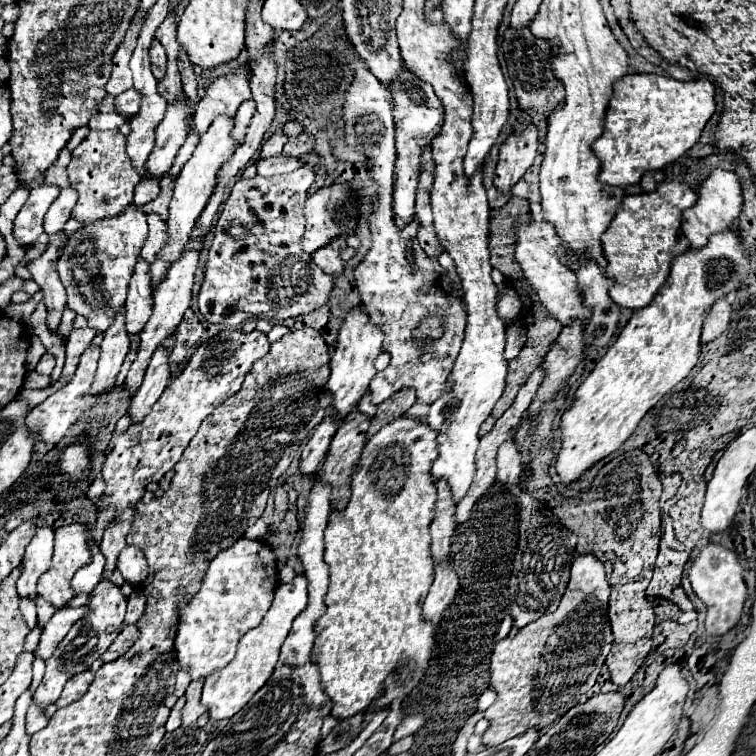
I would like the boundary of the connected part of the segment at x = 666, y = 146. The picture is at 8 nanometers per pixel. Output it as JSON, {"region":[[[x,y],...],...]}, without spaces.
{"region":[[[628,74],[612,84],[612,96],[604,118],[604,132],[592,144],[594,154],[598,154],[602,162],[602,182],[610,186],[632,186],[638,184],[644,172],[660,170],[666,164],[676,162],[682,154],[686,154],[700,138],[702,128],[716,112],[714,102],[714,84],[710,80],[692,80],[692,82],[678,82],[670,76],[660,74]]]}

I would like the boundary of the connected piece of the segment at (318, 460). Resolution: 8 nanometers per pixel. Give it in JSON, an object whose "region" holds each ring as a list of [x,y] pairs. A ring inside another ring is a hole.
{"region":[[[332,414],[326,416],[322,420],[322,424],[318,424],[314,436],[308,440],[308,444],[304,446],[304,450],[300,454],[300,472],[304,476],[314,476],[320,470],[320,466],[326,458],[326,450],[332,442],[332,436],[336,434],[336,430],[338,430],[338,420]]]}

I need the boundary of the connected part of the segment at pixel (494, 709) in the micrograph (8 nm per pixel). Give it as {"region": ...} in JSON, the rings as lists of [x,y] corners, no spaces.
{"region":[[[592,554],[576,556],[570,582],[554,614],[546,614],[514,638],[504,638],[492,654],[490,686],[498,692],[496,702],[484,712],[490,720],[482,744],[492,748],[530,728],[544,730],[578,704],[576,696],[586,694],[600,674],[610,654],[612,632],[608,622],[610,584],[606,582],[604,564]]]}

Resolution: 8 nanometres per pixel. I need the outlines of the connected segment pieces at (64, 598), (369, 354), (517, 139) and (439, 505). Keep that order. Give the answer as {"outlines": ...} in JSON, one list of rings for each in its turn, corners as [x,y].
{"outlines":[[[[70,524],[70,526],[62,526],[56,530],[56,540],[54,540],[54,556],[52,556],[52,568],[42,574],[42,578],[38,580],[38,594],[50,602],[56,610],[64,608],[76,594],[72,590],[72,576],[86,564],[90,564],[92,554],[88,548],[90,540],[90,530],[84,524]]],[[[358,308],[354,312],[348,314],[348,318],[344,320],[340,334],[338,334],[338,344],[334,348],[332,360],[330,360],[330,380],[326,382],[326,388],[332,392],[334,400],[332,400],[332,414],[338,420],[344,420],[352,410],[356,410],[360,398],[366,394],[370,380],[376,374],[374,368],[374,360],[380,354],[380,346],[382,346],[382,332],[376,330],[378,326],[374,326],[370,322],[370,316],[364,312],[364,308]]],[[[528,124],[522,132],[512,132],[500,148],[500,158],[494,174],[494,186],[508,194],[512,186],[526,174],[534,164],[538,148],[538,130]]],[[[444,478],[436,480],[438,488],[438,502],[436,502],[436,516],[430,524],[430,536],[432,536],[432,560],[434,564],[440,564],[450,554],[452,534],[454,534],[454,510],[456,502],[452,500],[450,486]]]]}

